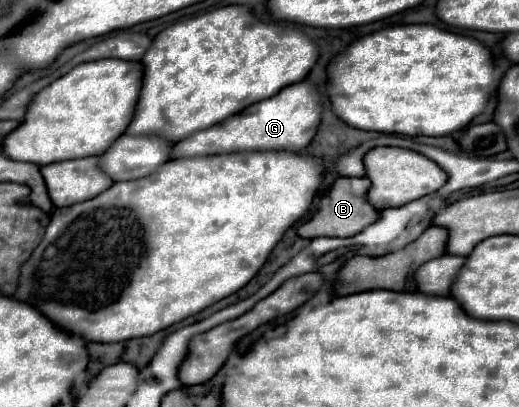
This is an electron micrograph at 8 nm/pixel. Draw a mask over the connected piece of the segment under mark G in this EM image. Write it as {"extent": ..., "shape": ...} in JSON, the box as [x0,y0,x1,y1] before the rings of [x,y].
{"extent":[170,81,320,159],"shape":[[[308,81],[288,85],[278,95],[246,107],[242,113],[228,117],[226,121],[198,131],[172,147],[170,159],[202,157],[202,155],[224,155],[240,151],[290,151],[300,153],[312,141],[320,123],[320,101],[316,89]]]}

